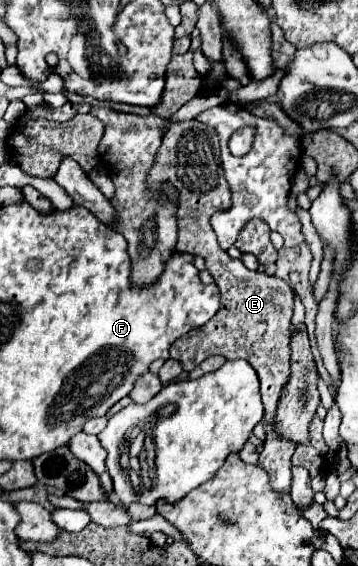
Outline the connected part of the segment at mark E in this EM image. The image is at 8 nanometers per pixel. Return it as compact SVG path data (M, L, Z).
M197 119L171 121L163 137L163 145L157 151L155 165L149 171L149 187L157 189L159 183L169 181L179 191L179 213L177 227L179 239L175 249L193 253L205 259L207 271L213 275L215 285L221 289L221 309L211 317L205 327L197 327L187 333L187 339L177 339L171 345L171 357L183 363L185 371L195 369L201 361L211 355L223 355L231 359L245 359L261 379L263 407L267 419L267 441L259 453L259 465L269 475L269 483L277 493L291 493L291 455L295 445L279 437L273 429L273 417L277 399L283 385L289 379L289 337L291 337L291 315L293 315L293 291L291 287L263 271L249 271L241 259L231 259L217 243L211 229L211 215L231 205L229 185L221 167L219 137L215 131Z

